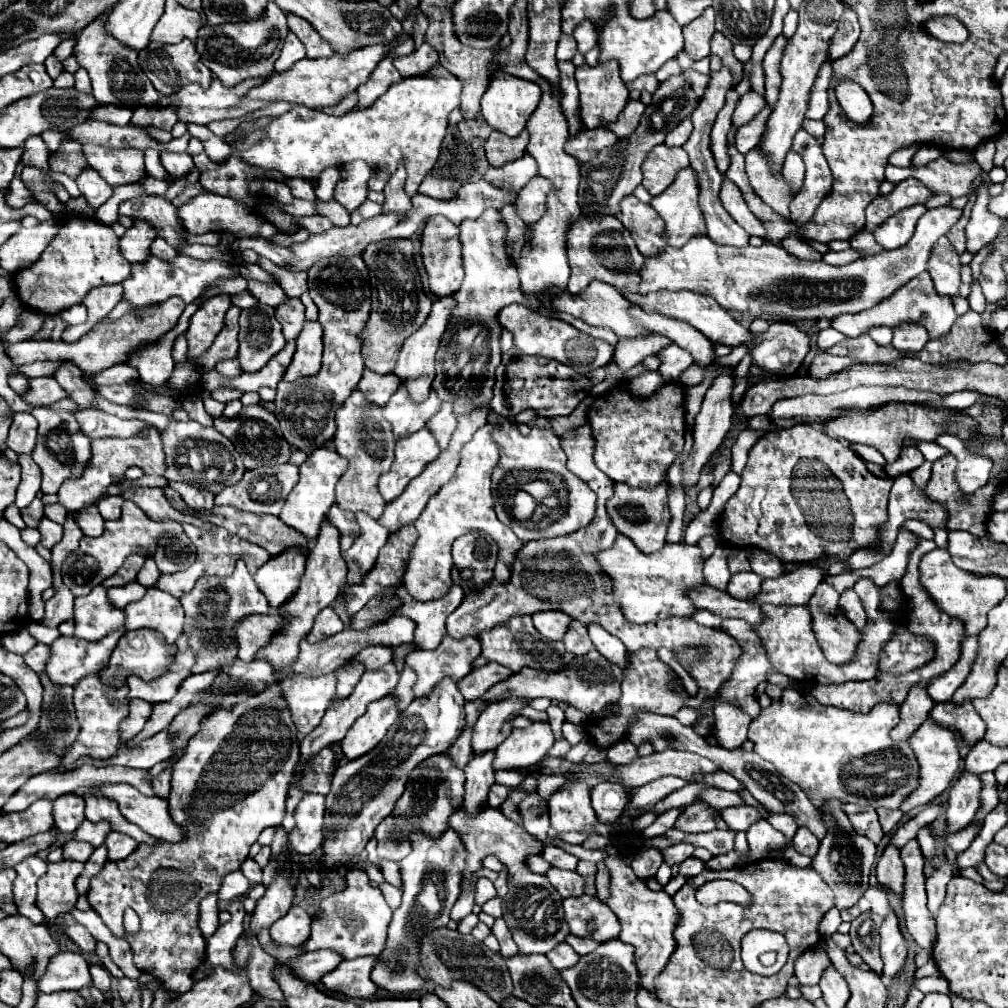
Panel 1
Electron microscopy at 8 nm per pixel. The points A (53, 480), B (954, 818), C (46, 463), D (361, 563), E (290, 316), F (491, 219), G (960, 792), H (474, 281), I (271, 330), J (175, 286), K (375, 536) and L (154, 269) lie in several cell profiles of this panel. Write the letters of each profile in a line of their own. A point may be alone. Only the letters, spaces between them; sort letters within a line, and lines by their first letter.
A C
B G
D K
E
F H
I
J L

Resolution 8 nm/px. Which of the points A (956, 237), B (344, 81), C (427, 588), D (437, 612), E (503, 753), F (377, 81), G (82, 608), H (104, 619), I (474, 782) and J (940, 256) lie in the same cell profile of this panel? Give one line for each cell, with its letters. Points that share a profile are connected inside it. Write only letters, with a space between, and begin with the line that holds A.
A
B
C
D
E
F
G H
I
J

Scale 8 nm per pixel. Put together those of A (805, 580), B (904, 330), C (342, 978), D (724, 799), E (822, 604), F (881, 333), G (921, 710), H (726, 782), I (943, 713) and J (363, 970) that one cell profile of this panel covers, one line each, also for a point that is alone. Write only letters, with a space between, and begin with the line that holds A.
A
B
C J
D
E
F
G
H
I

